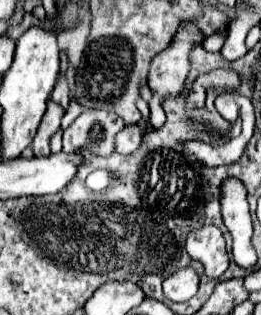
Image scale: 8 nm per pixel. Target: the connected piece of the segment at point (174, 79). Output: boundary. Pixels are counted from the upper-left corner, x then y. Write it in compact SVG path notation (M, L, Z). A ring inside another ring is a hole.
M183 23L183 27L173 37L171 45L161 51L151 61L149 71L149 87L153 91L153 99L149 103L151 109L151 125L153 129L161 129L165 125L165 113L161 109L161 99L171 93L181 93L185 77L189 73L189 49L193 43L201 43L203 35L191 23Z

